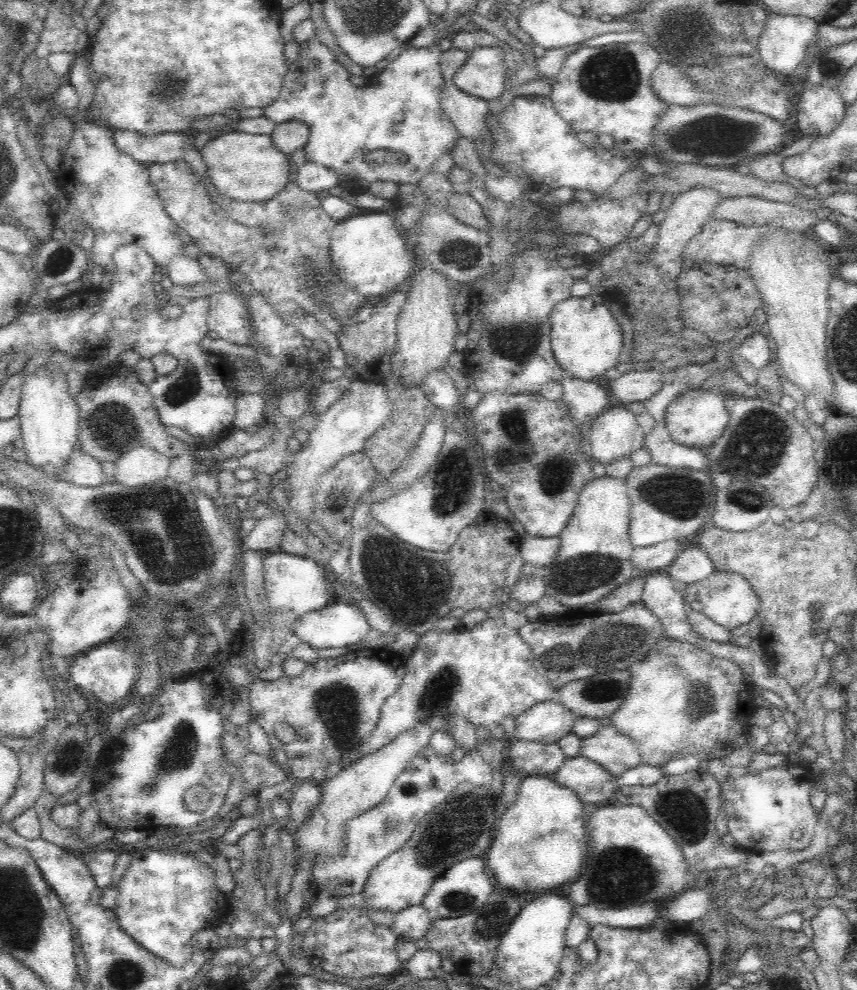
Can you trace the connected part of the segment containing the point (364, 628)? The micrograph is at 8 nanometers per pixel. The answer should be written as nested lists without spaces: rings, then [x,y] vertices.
[[[331,602],[318,610],[308,611],[300,615],[292,624],[291,630],[301,640],[310,644],[314,650],[322,648],[342,648],[348,646],[352,649],[359,647],[359,642],[365,638],[371,627],[361,610],[353,605],[344,605],[342,602]]]

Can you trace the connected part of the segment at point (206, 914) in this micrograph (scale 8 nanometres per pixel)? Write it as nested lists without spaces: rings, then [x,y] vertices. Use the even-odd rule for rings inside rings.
[[[135,850],[131,853],[130,864],[123,878],[118,882],[116,913],[122,931],[152,955],[162,958],[173,967],[179,967],[191,958],[194,952],[195,932],[208,928],[214,929],[231,914],[232,908],[228,895],[224,895],[216,885],[215,873],[211,865],[204,863],[192,852],[166,852],[166,850]]]

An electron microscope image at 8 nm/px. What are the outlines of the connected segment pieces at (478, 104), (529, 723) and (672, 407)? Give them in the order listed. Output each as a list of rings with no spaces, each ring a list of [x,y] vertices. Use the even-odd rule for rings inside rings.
[[[446,84],[442,92],[442,109],[450,117],[460,136],[484,143],[491,139],[492,132],[486,125],[490,105],[483,98],[476,98]]]
[[[558,700],[539,702],[515,718],[512,740],[556,743],[572,730],[575,715]]]
[[[688,389],[676,396],[665,411],[665,426],[672,441],[678,445],[706,448],[717,442],[727,428],[730,414],[726,408],[726,398],[711,390]]]

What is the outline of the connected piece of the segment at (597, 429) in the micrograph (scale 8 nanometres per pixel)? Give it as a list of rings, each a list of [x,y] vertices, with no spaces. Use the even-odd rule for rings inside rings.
[[[624,405],[607,408],[596,416],[589,433],[591,456],[604,466],[630,457],[632,452],[643,447],[647,436],[640,429],[636,415]]]

